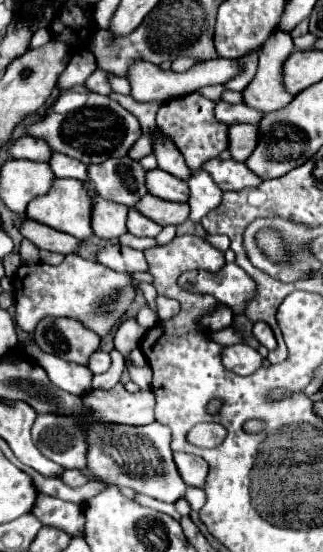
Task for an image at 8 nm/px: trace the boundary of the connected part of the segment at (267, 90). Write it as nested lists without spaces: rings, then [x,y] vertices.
[[[274,31],[266,43],[258,49],[258,73],[254,81],[242,91],[246,105],[256,107],[262,113],[278,111],[294,99],[282,85],[282,67],[284,61],[294,51],[294,43],[290,33]]]

